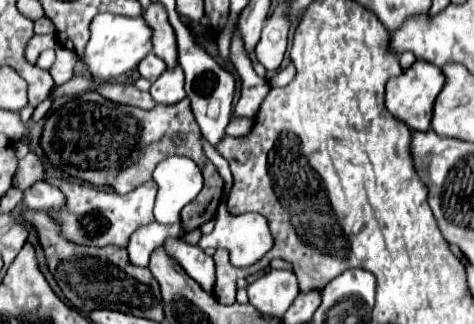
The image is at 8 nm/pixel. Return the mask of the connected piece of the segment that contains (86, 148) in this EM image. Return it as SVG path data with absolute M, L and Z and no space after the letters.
M85 92L53 110L45 122L41 148L45 156L65 170L69 176L91 182L95 186L111 186L119 194L127 194L151 180L151 174L159 160L167 156L187 156L199 164L205 186L199 196L181 210L183 232L191 232L215 218L219 200L223 196L223 180L213 162L203 154L201 130L191 114L187 98L177 104L157 104L153 110L141 110L135 106L115 104L103 98L99 92Z

